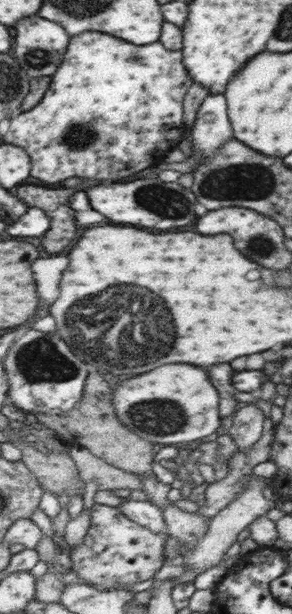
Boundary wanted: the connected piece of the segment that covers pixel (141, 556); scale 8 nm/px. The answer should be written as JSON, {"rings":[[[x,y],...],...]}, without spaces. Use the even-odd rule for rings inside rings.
{"rings":[[[95,504],[91,508],[91,526],[83,538],[83,544],[69,550],[71,570],[75,570],[81,578],[93,584],[93,588],[109,588],[113,590],[119,582],[135,584],[155,576],[157,570],[171,564],[171,560],[163,558],[163,544],[167,544],[169,534],[155,534],[141,524],[129,520],[119,508]]]}

